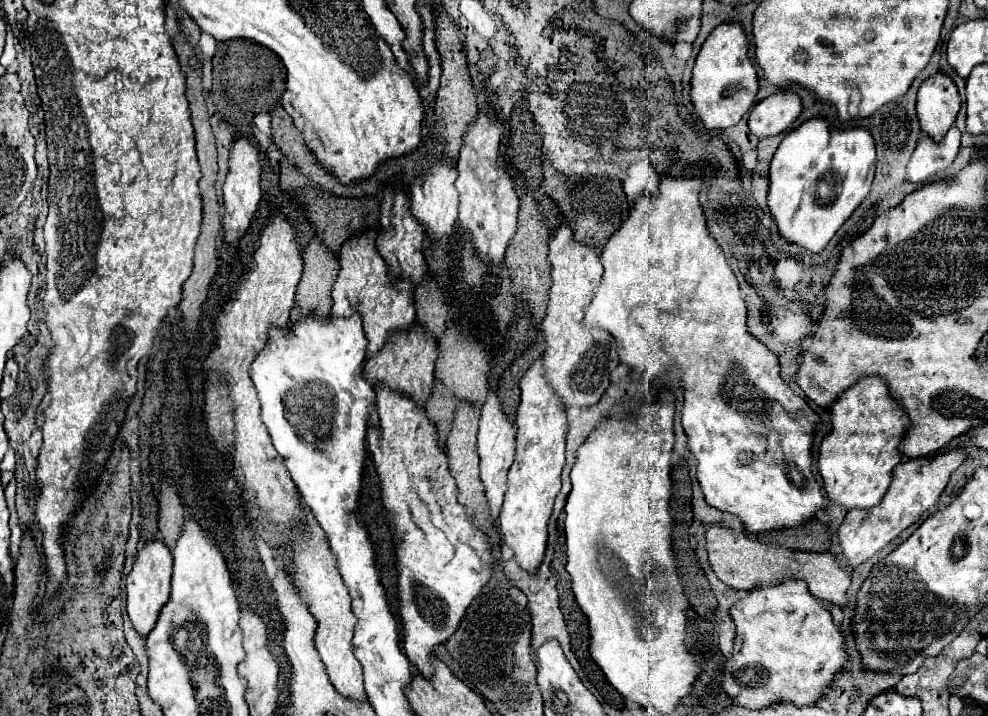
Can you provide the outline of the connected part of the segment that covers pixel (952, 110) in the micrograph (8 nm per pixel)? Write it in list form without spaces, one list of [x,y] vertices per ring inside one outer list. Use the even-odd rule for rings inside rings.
[[[941,71],[921,85],[917,93],[917,119],[921,131],[929,139],[941,141],[955,123],[959,109],[961,97],[957,93],[957,87]]]

